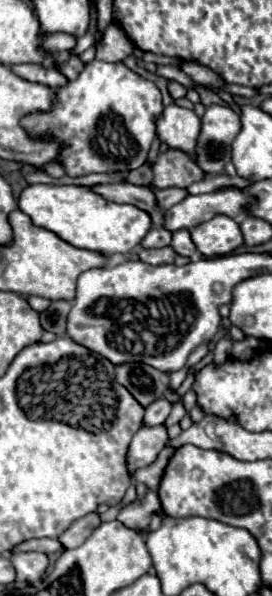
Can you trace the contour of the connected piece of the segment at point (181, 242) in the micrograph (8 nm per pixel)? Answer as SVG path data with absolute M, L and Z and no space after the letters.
M185 229L173 233L171 247L175 249L175 253L179 253L183 257L197 257L197 249L195 249L191 237L189 237L189 231L185 231Z

